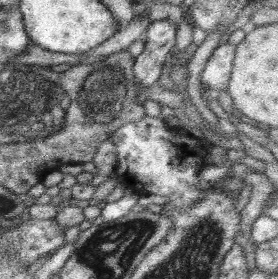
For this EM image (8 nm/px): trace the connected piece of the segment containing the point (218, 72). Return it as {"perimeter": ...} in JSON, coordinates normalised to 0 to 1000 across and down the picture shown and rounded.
{"perimeter":[[[817,147],[784,161],[727,251],[723,290],[730,301],[741,301],[777,337],[820,323],[835,244],[842,244],[842,208],[842,158]]]}

